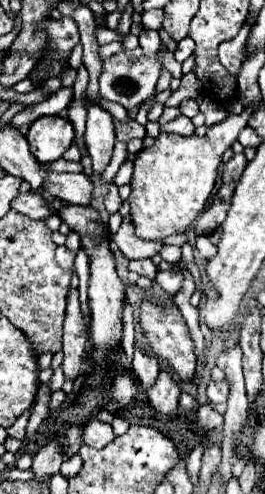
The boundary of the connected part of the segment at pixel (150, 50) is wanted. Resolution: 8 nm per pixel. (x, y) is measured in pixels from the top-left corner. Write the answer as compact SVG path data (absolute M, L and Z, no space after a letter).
M143 27L141 35L139 35L139 47L143 49L143 53L145 55L153 55L153 53L159 51L159 45L161 45L161 39L159 39L157 31Z

